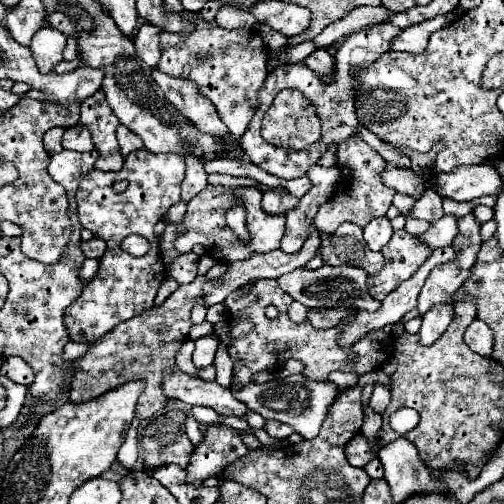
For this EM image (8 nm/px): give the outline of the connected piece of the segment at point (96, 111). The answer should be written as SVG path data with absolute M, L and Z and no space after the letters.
M96 92L94 96L90 96L80 104L80 118L74 126L92 128L94 150L100 154L94 168L106 172L118 171L118 168L122 168L125 158L120 154L116 142L118 118L110 112L110 106L106 104L102 92Z

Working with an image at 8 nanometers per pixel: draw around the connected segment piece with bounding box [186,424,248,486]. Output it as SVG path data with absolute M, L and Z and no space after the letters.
M210 426L204 432L202 444L194 450L186 468L190 484L202 484L208 476L220 476L228 464L248 454L248 448L228 426Z

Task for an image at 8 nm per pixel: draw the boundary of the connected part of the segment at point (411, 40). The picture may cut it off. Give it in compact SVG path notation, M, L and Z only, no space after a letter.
M454 12L442 14L442 16L438 16L438 18L424 20L422 24L414 24L414 26L402 30L402 32L394 38L392 48L394 48L394 50L400 50L400 52L412 52L412 54L424 52L430 34L436 32L436 30L440 30L440 28L446 28L452 20L454 20Z

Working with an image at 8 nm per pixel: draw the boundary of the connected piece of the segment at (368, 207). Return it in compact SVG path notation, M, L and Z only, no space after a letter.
M352 136L352 140L346 140L338 146L336 164L342 170L342 180L334 196L320 206L314 218L314 226L322 234L332 234L342 222L354 222L358 226L366 226L372 218L384 216L394 198L394 190L382 184L382 172L386 170L384 158L376 150L372 150L360 136Z

